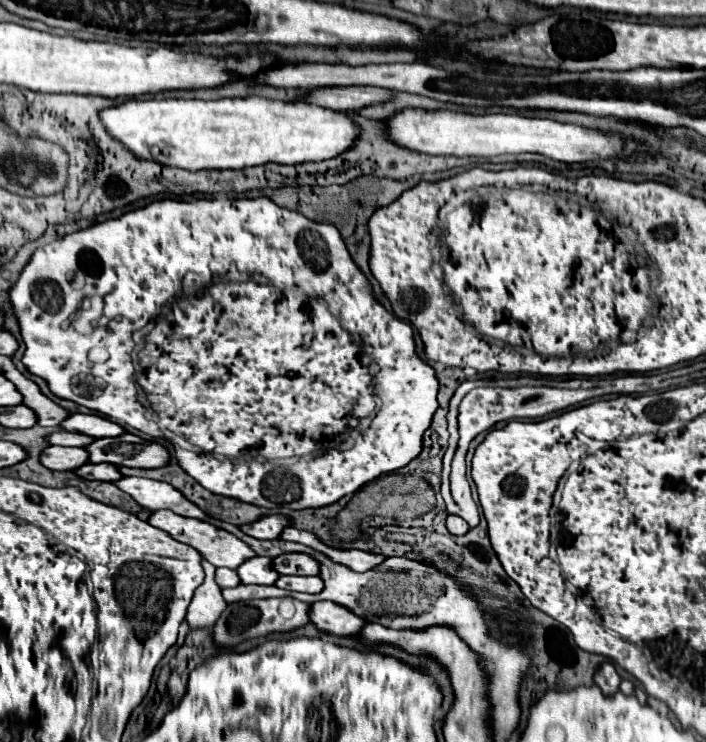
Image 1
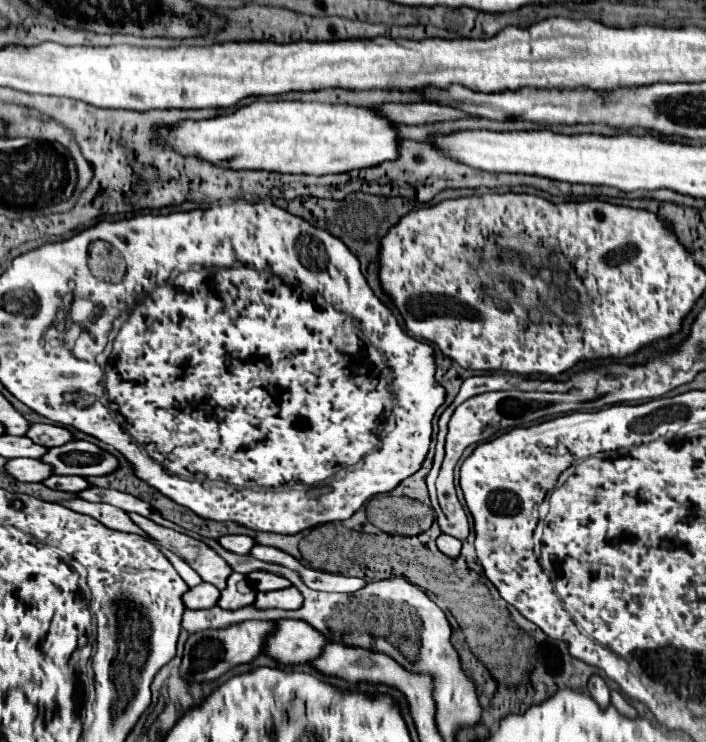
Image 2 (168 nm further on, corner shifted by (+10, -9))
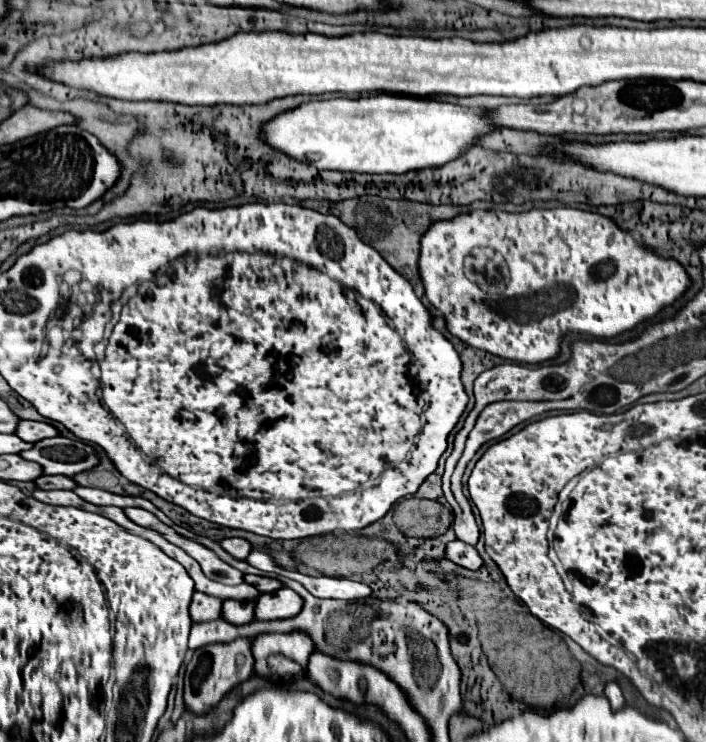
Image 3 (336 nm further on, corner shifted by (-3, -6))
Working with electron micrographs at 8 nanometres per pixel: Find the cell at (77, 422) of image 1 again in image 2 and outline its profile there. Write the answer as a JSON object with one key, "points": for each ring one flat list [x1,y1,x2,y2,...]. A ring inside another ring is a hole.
{"points":[[32,425,26,435,34,443,44,445,44,447,56,447,56,445,64,445,64,443,74,441,72,433,60,425]]}

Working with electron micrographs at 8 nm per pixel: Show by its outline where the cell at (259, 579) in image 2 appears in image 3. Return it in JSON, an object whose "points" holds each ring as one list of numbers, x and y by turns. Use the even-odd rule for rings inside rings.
{"points":[[247,574,243,580,247,584,251,584,251,586,255,586,259,592,275,592,275,590,281,588,281,582,277,582,273,578,263,578,263,576,251,576,251,574]]}

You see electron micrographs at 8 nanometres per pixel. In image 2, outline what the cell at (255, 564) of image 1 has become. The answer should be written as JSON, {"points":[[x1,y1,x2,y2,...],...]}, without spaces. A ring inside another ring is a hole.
{"points":[[232,573,228,577,228,585,222,591,218,605,222,609,238,609,238,607,244,607,244,605,252,605,254,599,256,599,256,591,246,581,246,575]]}

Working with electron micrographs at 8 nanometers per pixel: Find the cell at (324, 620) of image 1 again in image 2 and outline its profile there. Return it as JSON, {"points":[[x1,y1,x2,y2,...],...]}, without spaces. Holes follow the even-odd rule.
{"points":[[284,619,268,637,264,653,284,665,296,665,314,661,326,643,328,639,324,639,324,635,320,635,320,631,316,631,310,623,300,619]]}

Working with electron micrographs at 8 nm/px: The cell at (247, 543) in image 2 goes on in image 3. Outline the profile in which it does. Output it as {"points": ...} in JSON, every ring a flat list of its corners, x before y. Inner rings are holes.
{"points":[[225,538,219,544,227,554,231,554,237,560,245,560,245,556,249,556,249,552,251,552,251,544,243,538]]}

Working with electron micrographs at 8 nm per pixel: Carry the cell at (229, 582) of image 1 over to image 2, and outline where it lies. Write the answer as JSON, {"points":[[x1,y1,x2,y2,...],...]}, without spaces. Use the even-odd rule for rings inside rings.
{"points":[[200,583,184,593,184,605,188,609,214,607,216,599,220,599,220,591,216,587,212,587,212,583]]}

